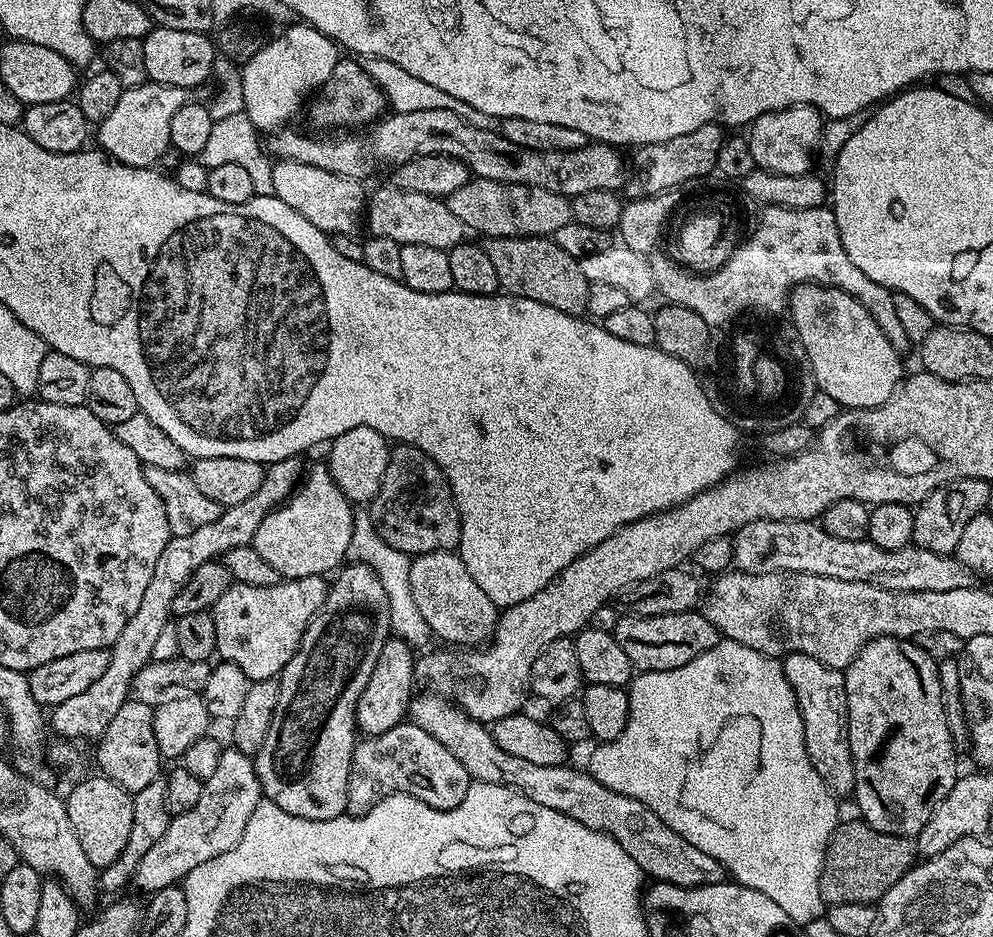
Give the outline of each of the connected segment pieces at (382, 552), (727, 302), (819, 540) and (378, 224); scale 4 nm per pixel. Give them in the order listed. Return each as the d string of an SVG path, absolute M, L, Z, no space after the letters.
M357 513L354 522L354 532L350 538L348 556L355 563L370 566L379 574L382 588L386 590L387 602L390 606L392 632L401 640L406 641L415 649L423 649L432 640L429 623L418 611L414 596L410 589L411 557L400 550L394 550L389 543L383 542L381 535L374 530L372 517L369 513Z
M764 206L759 211L760 217L756 220L756 229L749 236L747 233L746 238L741 239L736 245L734 254L730 254L728 261L717 272L707 274L689 272L688 269L675 264L667 254L653 255L651 261L656 292L664 295L663 299L667 303L686 306L694 310L694 314L698 314L710 326L716 326L716 324L726 323L728 316L736 316L739 312L783 313L786 301L797 284L825 284L850 294L850 298L866 306L866 314L870 314L870 318L878 322L878 330L886 334L890 346L894 346L901 354L907 353L906 350L909 351L910 345L898 319L892 291L886 286L878 286L878 282L874 282L871 278L866 278L866 274L862 274L862 270L858 270L854 262L850 262L850 254L846 254L846 246L842 246L842 238L838 234L838 222L834 218L831 207L790 210L782 206Z
M759 520L742 526L732 536L732 563L739 571L750 574L774 574L775 572L814 574L822 578L838 578L842 582L866 582L882 590L895 592L962 590L971 588L974 584L971 570L962 566L962 562L958 562L955 555L934 554L934 550L915 546L902 550L882 550L882 546L874 546L874 542L870 542L867 538L863 540L834 538L834 534L826 534L826 530L816 520Z
M403 186L380 188L367 197L366 228L373 236L390 238L399 244L414 246L438 246L445 250L466 240L466 229L462 222L450 210L450 206L441 197L430 194L418 194L406 190Z

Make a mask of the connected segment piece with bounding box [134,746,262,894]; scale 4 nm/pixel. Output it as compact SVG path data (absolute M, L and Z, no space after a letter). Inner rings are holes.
M225 747L214 774L204 781L202 798L198 798L194 810L172 816L166 826L166 834L162 834L142 862L138 862L135 887L140 887L145 894L151 894L179 885L190 870L202 866L202 862L210 862L210 858L218 858L218 854L226 854L226 850L238 846L238 838L242 838L242 830L246 830L250 814L254 814L261 802L255 759L242 754L237 748Z

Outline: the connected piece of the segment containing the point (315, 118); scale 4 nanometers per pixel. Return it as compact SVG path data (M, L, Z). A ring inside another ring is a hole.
M342 58L334 66L330 78L326 78L326 82L311 97L306 113L313 129L356 130L371 125L385 115L384 91L376 85L375 75L360 64L363 63L359 59Z

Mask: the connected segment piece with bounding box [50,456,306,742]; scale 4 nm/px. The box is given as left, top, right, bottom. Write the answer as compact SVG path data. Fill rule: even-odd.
M291 456L282 462L274 462L264 469L262 486L246 502L238 502L238 506L224 509L214 522L201 526L190 534L172 536L166 550L158 557L158 566L154 566L154 575L146 586L142 603L138 611L126 622L122 634L113 642L108 653L108 669L102 678L98 678L87 690L82 690L74 698L66 698L66 702L55 705L50 712L50 728L57 732L65 741L92 740L99 741L100 735L110 726L114 714L132 696L132 679L142 666L152 663L154 642L161 635L162 628L173 619L172 607L174 598L178 598L178 590L186 586L186 578L198 570L206 562L223 557L225 552L234 546L246 546L252 543L254 534L258 534L258 526L262 526L262 518L270 514L280 504L284 503L297 488L300 487L305 475L306 464L300 456Z

